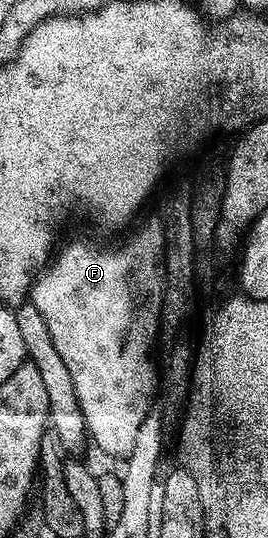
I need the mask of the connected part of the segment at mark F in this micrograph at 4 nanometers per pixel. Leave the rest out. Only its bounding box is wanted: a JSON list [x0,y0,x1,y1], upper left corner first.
[31,220,165,459]

